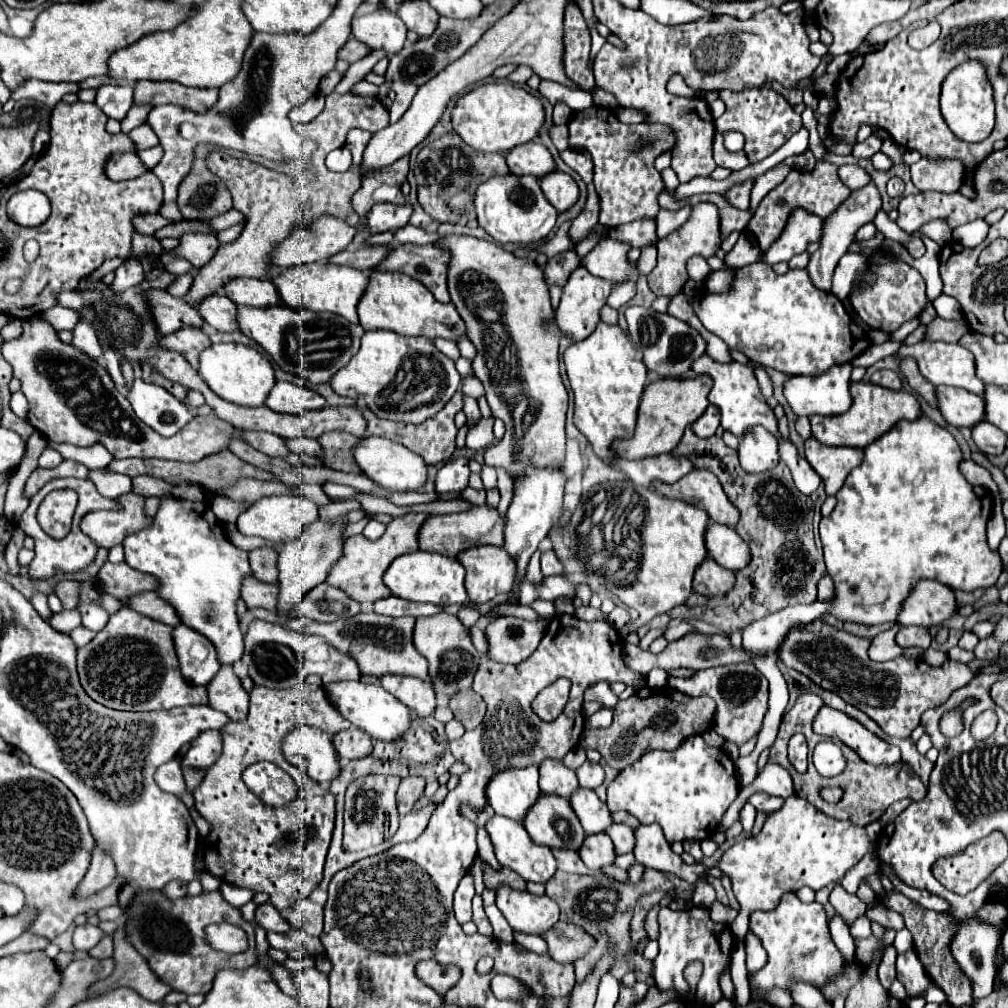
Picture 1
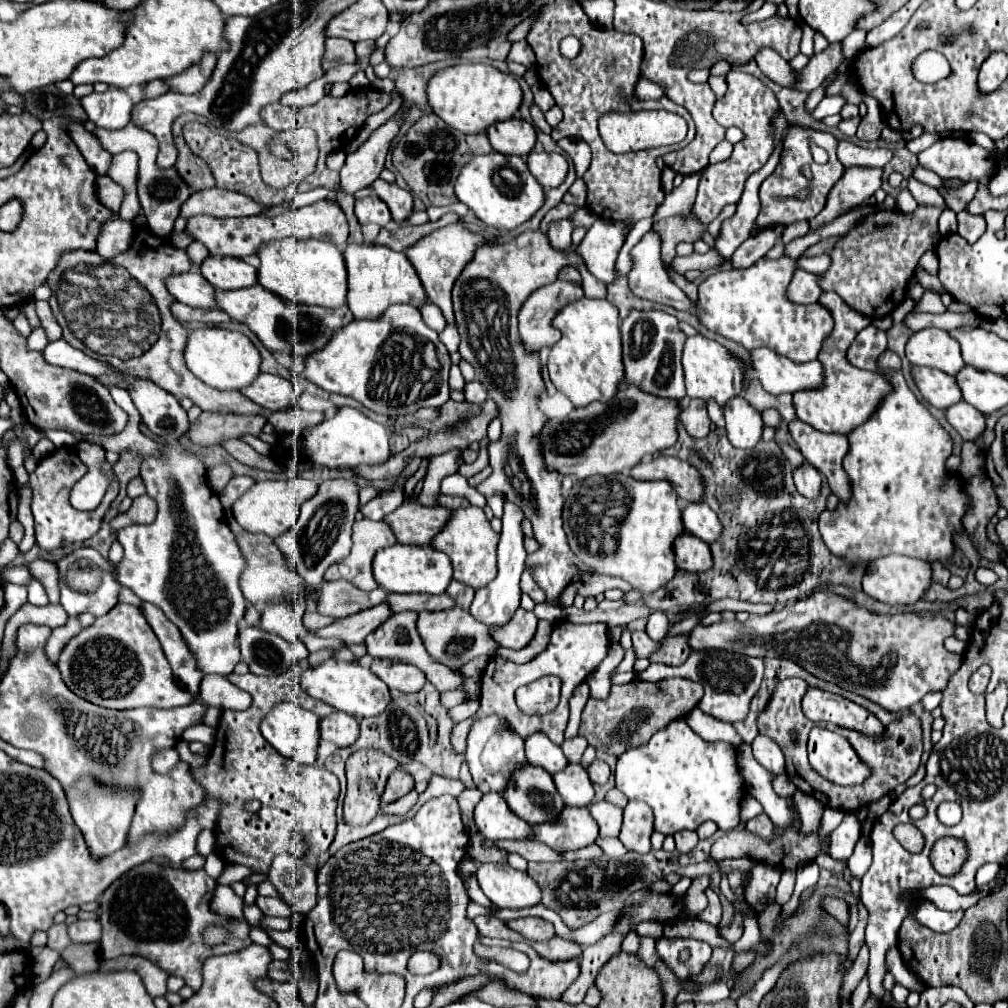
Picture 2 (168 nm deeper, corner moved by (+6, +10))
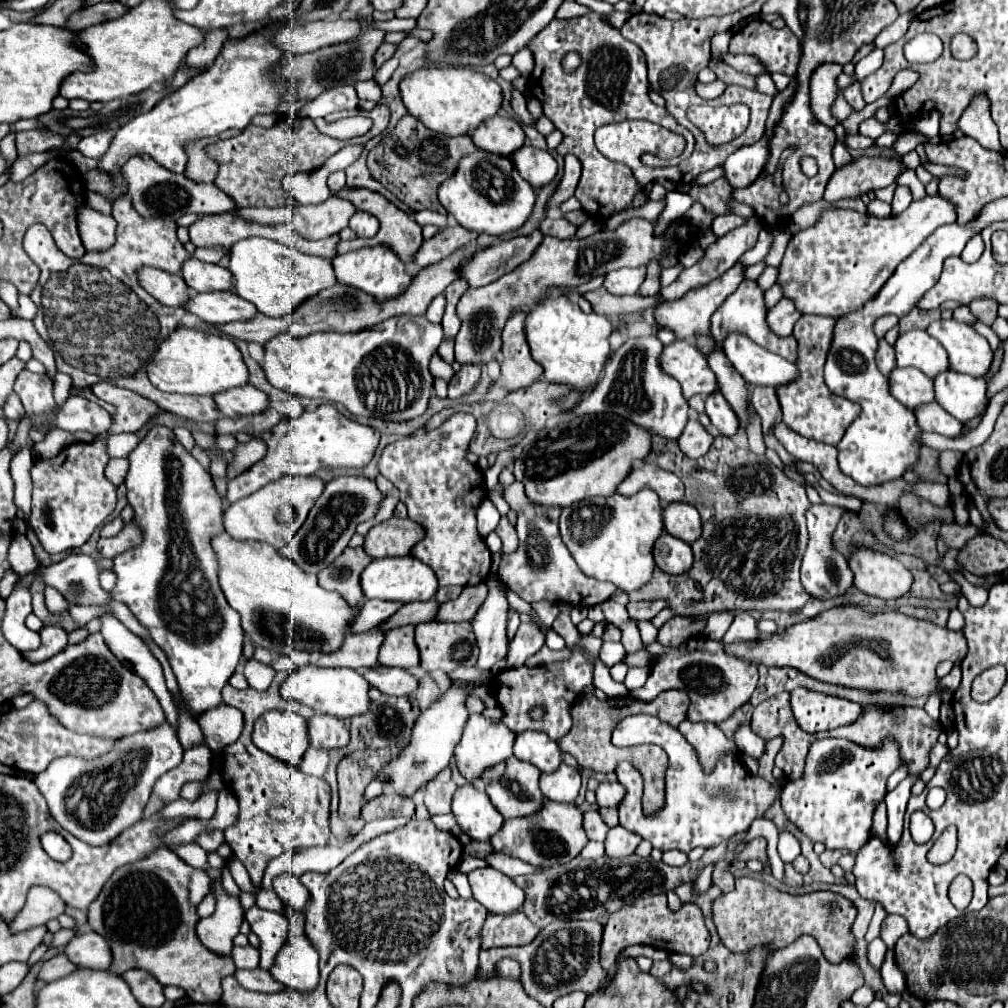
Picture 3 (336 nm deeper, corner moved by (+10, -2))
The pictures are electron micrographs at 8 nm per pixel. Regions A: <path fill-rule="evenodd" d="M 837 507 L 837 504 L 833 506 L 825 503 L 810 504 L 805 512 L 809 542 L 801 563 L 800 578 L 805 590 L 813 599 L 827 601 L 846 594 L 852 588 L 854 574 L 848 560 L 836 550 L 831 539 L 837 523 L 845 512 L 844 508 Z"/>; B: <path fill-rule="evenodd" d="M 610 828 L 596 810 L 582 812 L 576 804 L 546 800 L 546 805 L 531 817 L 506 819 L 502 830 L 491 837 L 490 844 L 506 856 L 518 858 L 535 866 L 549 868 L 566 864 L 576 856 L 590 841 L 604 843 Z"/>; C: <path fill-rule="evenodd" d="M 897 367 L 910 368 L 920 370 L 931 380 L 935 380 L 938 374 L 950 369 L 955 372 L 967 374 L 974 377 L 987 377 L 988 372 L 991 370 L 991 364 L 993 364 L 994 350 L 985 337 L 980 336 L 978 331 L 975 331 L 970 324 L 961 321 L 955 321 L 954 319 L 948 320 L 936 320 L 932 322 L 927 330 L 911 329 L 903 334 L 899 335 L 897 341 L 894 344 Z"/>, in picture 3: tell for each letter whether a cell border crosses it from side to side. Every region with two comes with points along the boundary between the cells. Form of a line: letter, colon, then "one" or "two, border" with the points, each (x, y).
A: one
B: two, border (584, 813), (582, 815), (582, 825), (584, 832), (590, 840)
C: two, border (926, 330), (946, 352), (950, 368)

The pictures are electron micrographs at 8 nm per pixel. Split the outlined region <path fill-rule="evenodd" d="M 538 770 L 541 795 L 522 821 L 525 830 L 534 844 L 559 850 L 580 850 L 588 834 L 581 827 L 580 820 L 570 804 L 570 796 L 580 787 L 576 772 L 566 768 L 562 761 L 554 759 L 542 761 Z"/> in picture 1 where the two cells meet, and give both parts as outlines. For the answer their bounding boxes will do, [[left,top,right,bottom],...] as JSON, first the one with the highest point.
[[538,759,580,801],[522,793,588,851]]

